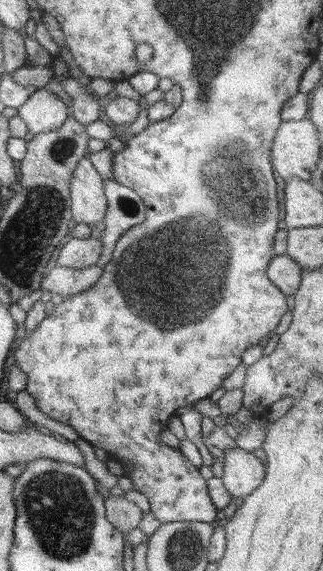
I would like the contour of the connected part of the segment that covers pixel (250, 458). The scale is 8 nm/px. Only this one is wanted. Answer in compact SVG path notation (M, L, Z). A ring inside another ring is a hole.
M238 446L225 451L221 480L233 499L250 495L265 478L265 465L254 452Z

